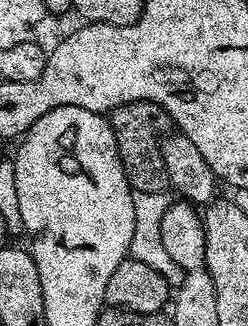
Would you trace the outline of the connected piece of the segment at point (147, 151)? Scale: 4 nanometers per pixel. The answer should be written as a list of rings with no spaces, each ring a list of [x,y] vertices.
[[[137,100],[116,106],[108,114],[112,130],[116,134],[116,146],[120,154],[120,162],[124,166],[124,174],[134,191],[155,192],[167,191],[170,179],[164,166],[162,139],[164,133],[171,127],[170,116],[159,104],[147,100]]]

